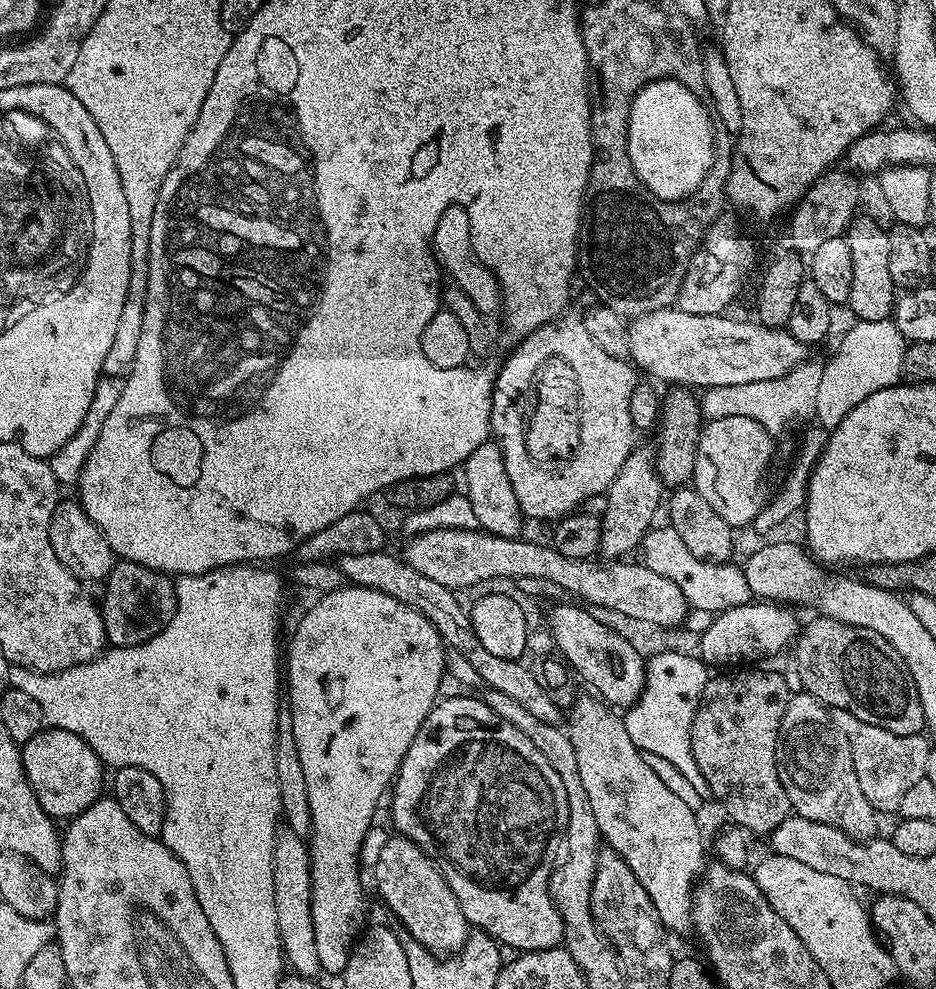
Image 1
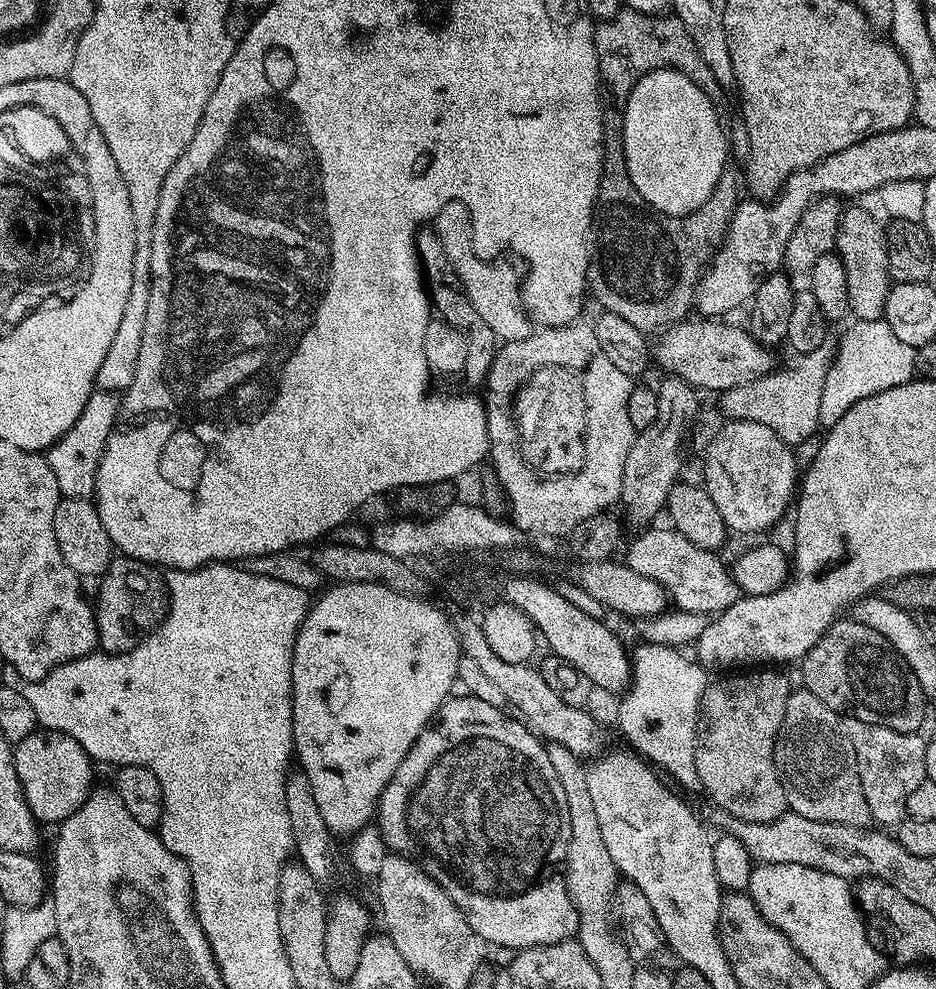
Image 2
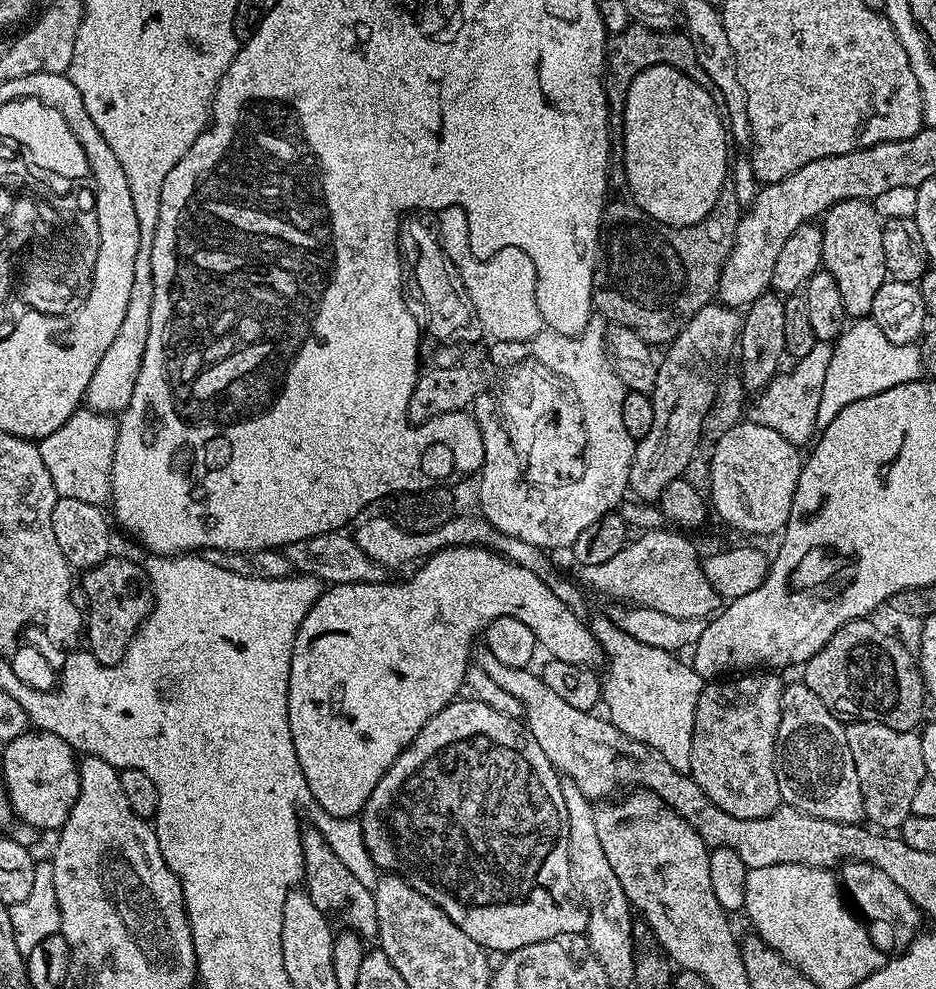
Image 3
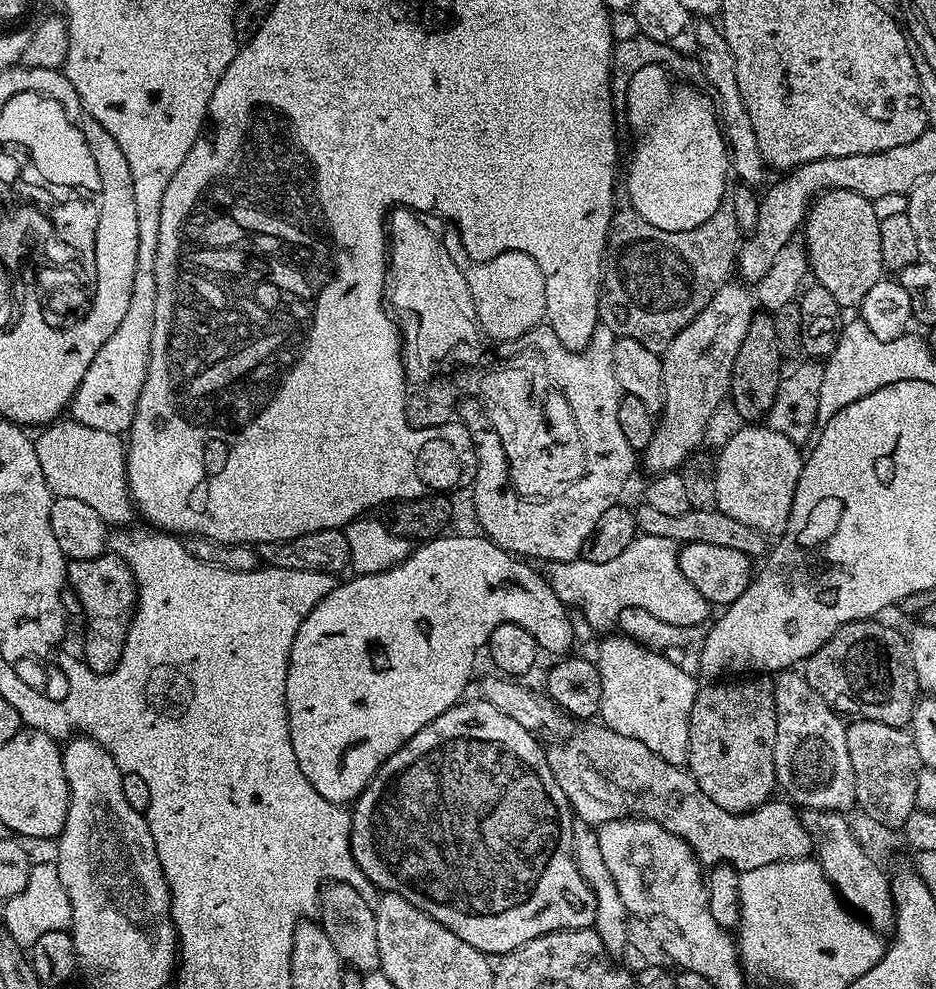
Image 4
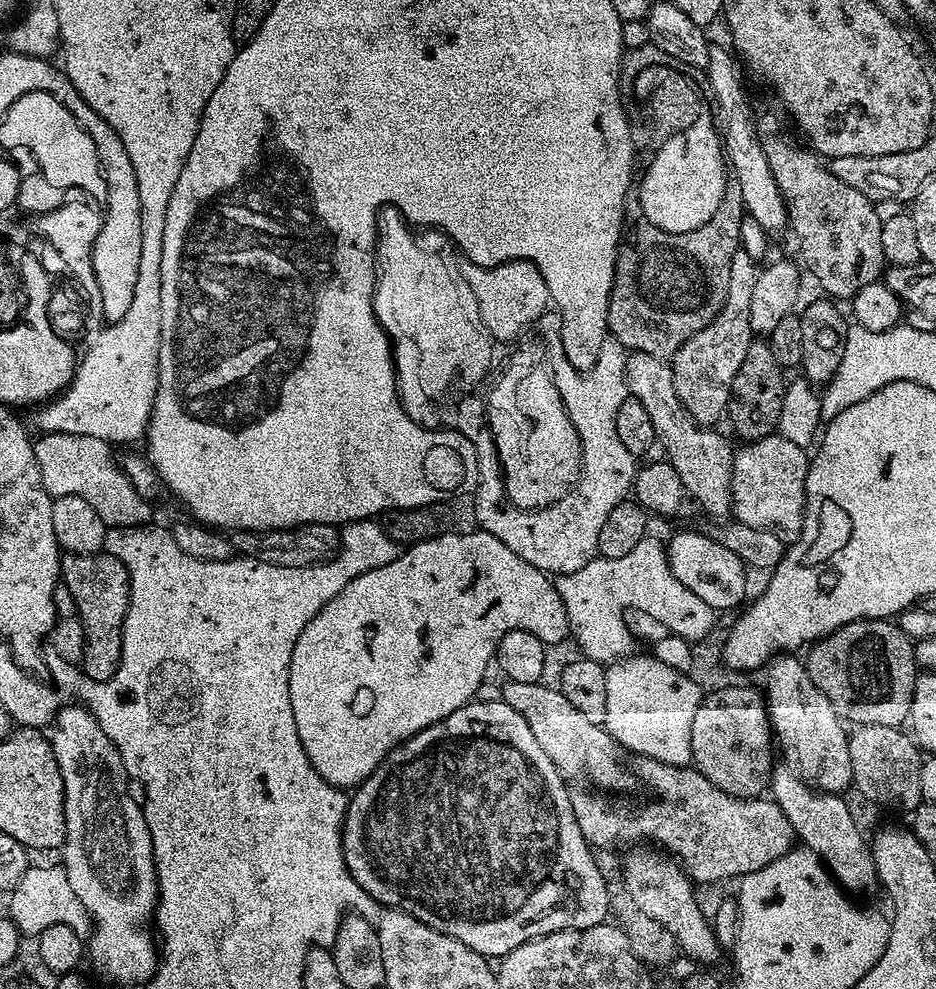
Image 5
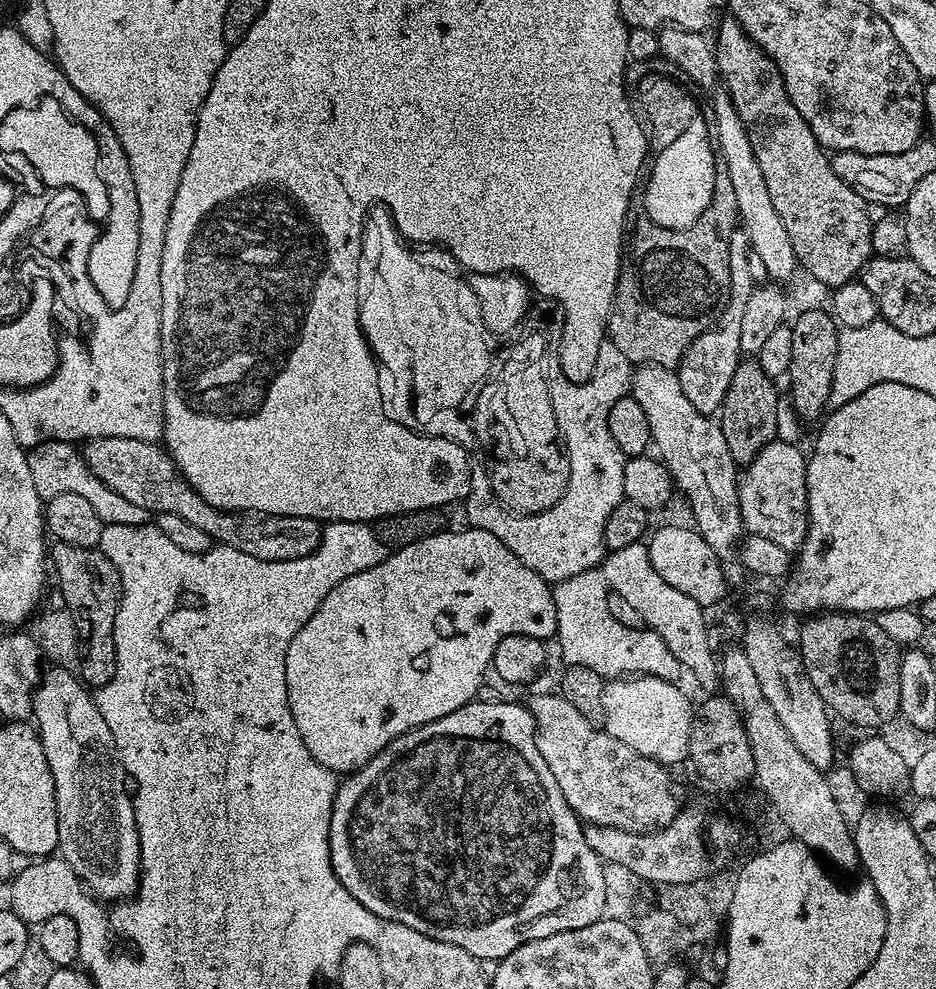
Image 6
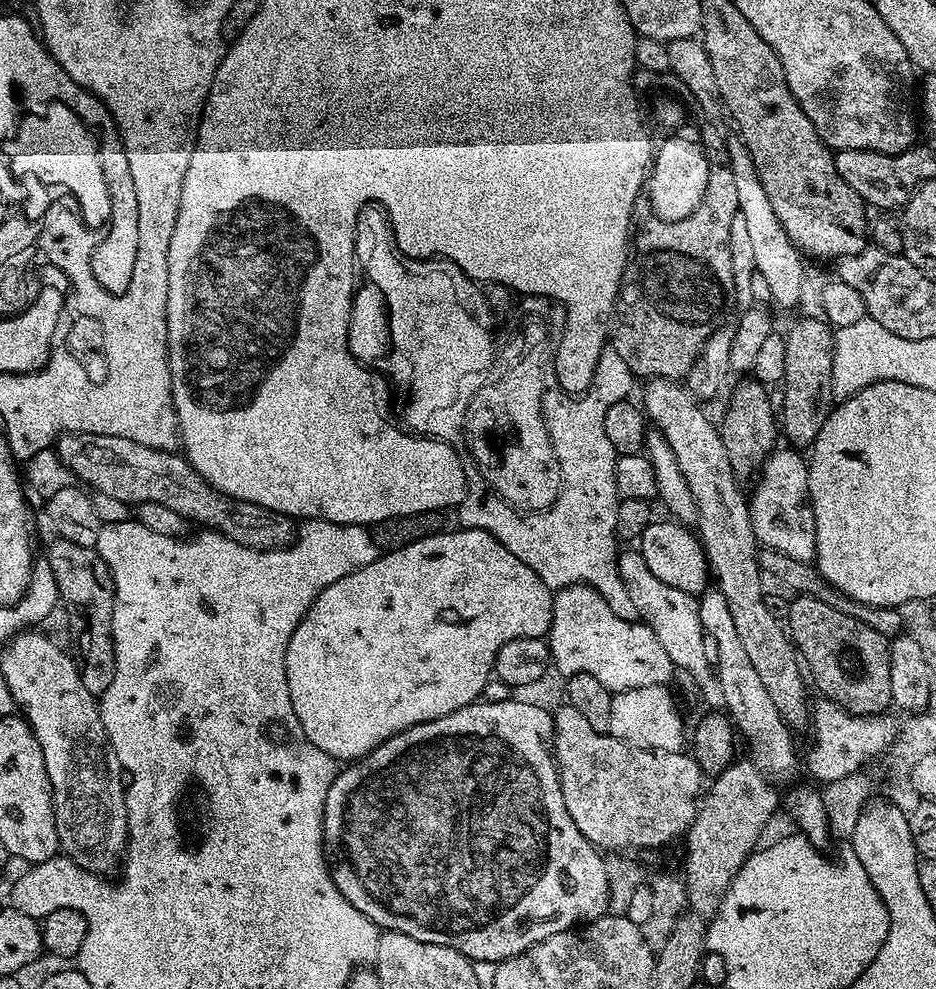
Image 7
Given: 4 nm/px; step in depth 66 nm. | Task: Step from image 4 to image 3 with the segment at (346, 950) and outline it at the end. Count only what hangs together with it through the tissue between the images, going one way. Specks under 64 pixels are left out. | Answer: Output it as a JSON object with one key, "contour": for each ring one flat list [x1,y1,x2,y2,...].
{"contour":[[305,827,300,833,302,852,304,854,304,878,308,897,329,917,337,918,344,923,343,927,349,932,355,932,365,942,377,939,378,920,376,919,376,894,373,889,362,886,358,878,342,862,338,862,336,849,332,848,324,837,323,832,315,827]]}

